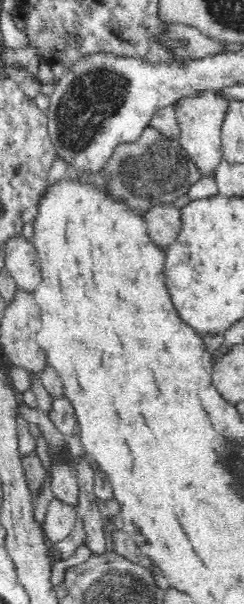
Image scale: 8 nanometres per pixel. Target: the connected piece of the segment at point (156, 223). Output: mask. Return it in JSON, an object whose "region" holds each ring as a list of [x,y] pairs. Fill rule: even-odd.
{"region":[[[155,204],[141,214],[149,240],[161,249],[175,242],[180,231],[179,208],[173,204]]]}

